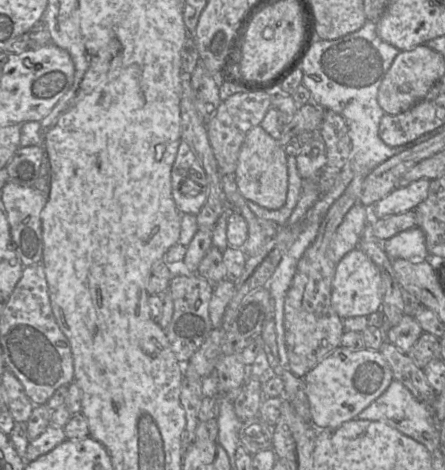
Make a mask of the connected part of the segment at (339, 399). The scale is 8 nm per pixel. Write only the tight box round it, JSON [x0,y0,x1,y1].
[304,347,394,429]

